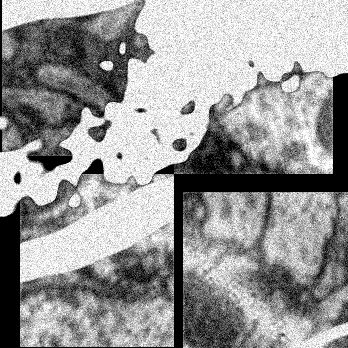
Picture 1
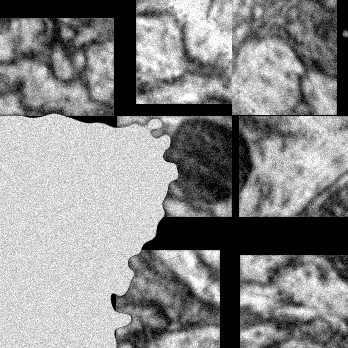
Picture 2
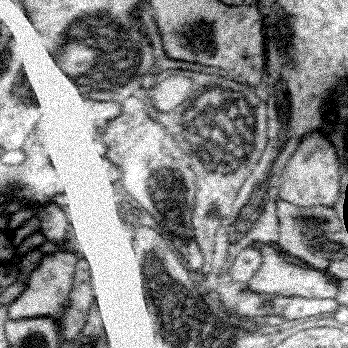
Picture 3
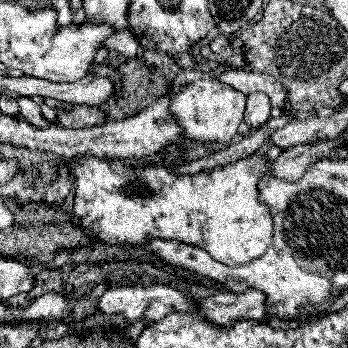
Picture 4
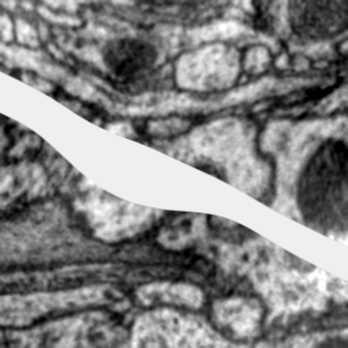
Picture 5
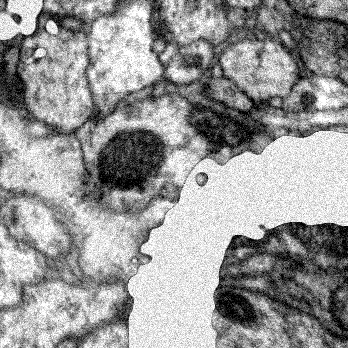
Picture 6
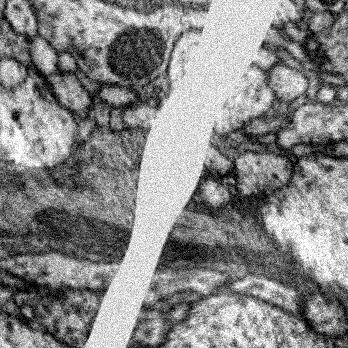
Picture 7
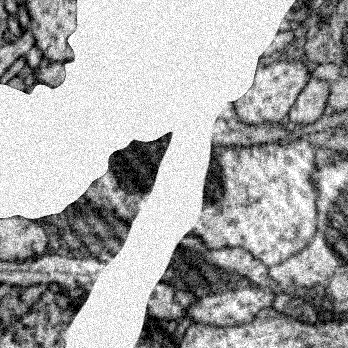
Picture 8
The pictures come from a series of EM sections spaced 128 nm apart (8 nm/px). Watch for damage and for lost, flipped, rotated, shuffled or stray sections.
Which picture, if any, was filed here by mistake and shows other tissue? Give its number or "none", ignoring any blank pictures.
3

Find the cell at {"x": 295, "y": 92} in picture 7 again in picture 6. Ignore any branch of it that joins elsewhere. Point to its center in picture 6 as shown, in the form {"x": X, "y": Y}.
{"x": 326, "y": 93}

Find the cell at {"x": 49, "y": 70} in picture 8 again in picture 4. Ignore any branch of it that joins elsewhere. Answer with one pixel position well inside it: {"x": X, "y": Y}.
{"x": 81, "y": 116}

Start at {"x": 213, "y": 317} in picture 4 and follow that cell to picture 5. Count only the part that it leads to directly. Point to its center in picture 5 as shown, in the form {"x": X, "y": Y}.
{"x": 241, "y": 317}

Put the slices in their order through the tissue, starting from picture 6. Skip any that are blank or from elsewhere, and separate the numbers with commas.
6, 1, 2, 8, 4, 5, 7

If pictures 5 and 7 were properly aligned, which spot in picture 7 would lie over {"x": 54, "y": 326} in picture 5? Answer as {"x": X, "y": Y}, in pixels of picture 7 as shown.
{"x": 63, "y": 292}

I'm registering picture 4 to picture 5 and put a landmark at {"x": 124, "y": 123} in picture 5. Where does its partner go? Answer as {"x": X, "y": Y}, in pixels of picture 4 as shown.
{"x": 112, "y": 174}

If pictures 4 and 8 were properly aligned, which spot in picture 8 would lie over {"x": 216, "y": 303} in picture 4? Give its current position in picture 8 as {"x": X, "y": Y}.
{"x": 239, "y": 300}

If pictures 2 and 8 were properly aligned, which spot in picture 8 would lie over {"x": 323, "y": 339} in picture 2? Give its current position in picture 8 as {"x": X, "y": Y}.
{"x": 296, "y": 308}

